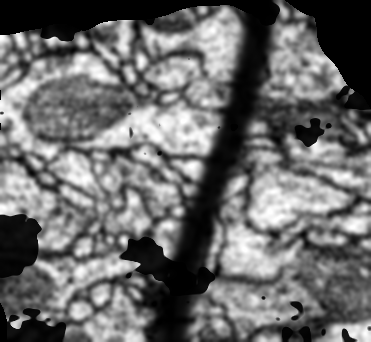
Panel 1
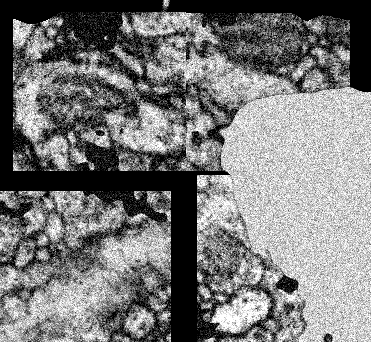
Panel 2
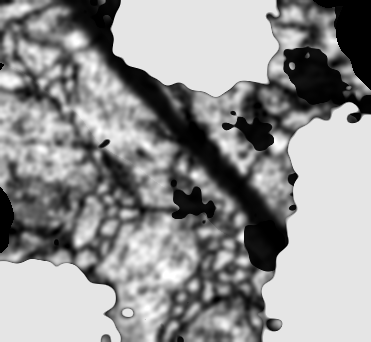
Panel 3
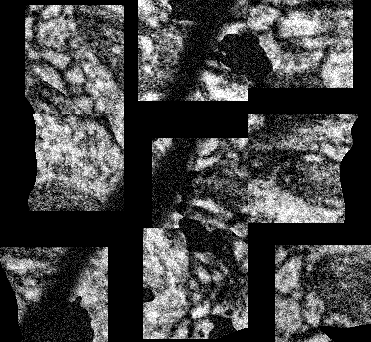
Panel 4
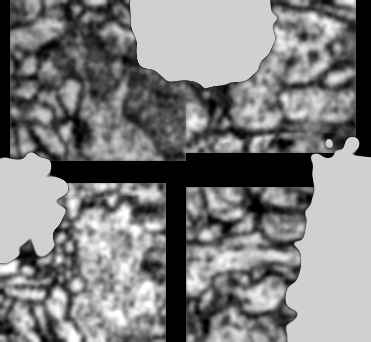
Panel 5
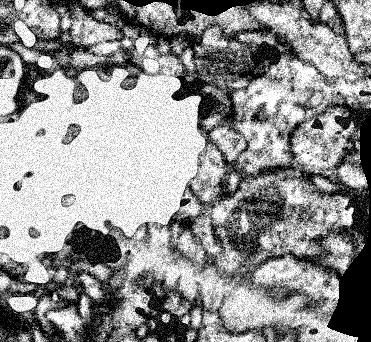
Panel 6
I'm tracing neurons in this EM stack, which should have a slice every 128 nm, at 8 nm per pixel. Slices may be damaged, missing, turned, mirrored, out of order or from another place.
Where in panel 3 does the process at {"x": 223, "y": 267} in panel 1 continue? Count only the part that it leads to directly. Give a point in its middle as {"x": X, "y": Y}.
{"x": 276, "y": 200}

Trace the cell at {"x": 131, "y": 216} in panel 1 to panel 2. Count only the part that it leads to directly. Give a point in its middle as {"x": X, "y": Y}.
{"x": 55, "y": 226}

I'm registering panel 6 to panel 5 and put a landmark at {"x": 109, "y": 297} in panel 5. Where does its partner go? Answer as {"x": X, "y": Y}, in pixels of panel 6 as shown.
{"x": 89, "y": 315}

